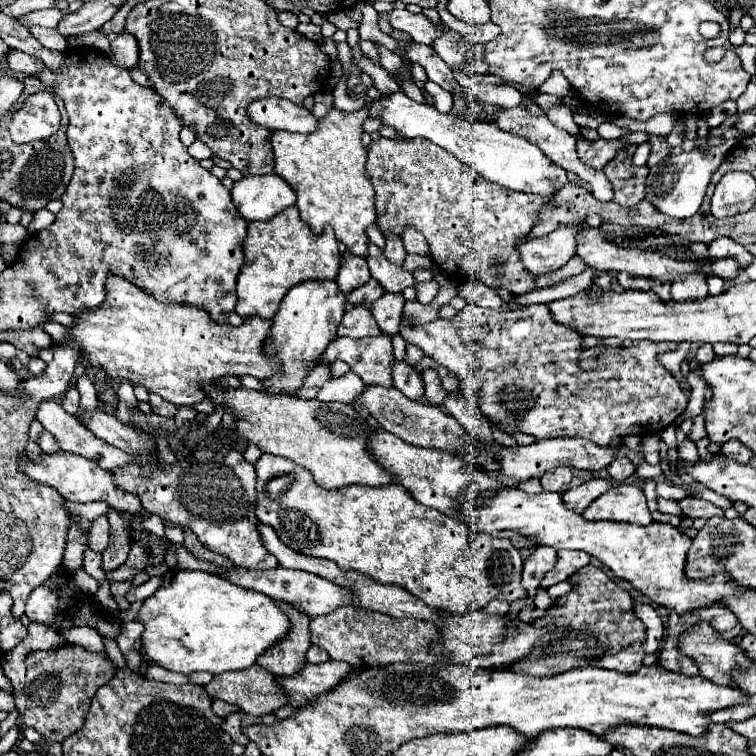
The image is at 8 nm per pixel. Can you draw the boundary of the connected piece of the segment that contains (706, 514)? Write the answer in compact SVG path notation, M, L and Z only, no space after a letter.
M687 496L687 498L683 498L681 502L679 502L679 506L681 506L681 510L683 510L683 514L687 516L687 518L705 518L705 520L709 520L709 518L713 518L713 516L723 516L723 510L721 508L717 508L715 504L711 504L711 502L707 502L707 500L701 500L701 498L691 498L691 496Z

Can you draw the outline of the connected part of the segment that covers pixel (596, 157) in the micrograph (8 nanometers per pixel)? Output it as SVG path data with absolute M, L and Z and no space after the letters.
M579 138L577 140L577 152L579 158L585 164L591 164L591 168L599 168L603 170L603 164L607 164L619 150L627 148L629 142L625 140L587 140L587 138Z

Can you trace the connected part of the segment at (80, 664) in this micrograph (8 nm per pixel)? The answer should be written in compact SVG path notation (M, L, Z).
M63 644L55 650L37 650L25 658L27 666L27 710L19 718L19 724L35 728L47 742L63 742L77 732L89 712L95 692L109 684L115 676L115 666L97 652L75 644Z

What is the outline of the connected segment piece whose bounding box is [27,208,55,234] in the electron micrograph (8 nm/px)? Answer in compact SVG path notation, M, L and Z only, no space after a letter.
M39 210L39 212L35 212L33 214L33 222L29 224L29 234L35 234L35 232L39 232L39 230L43 230L43 228L47 228L47 226L51 226L55 222L55 214L51 214L49 210Z

